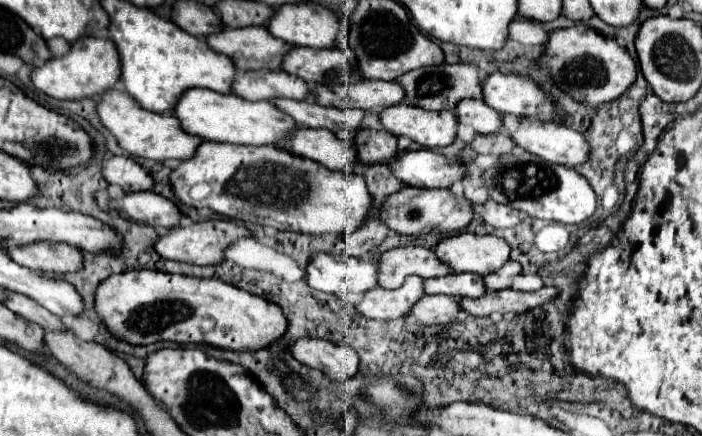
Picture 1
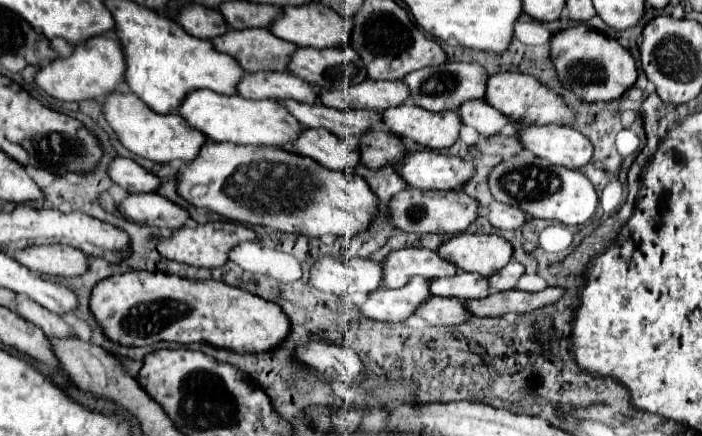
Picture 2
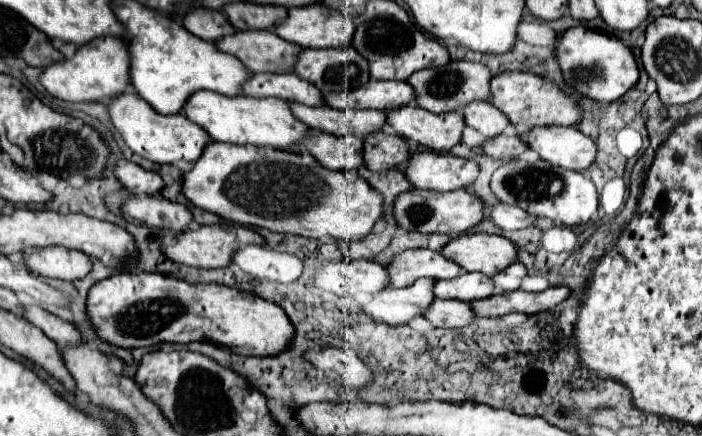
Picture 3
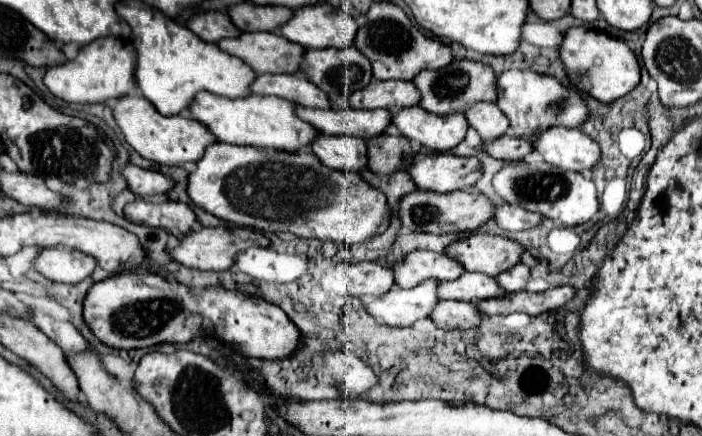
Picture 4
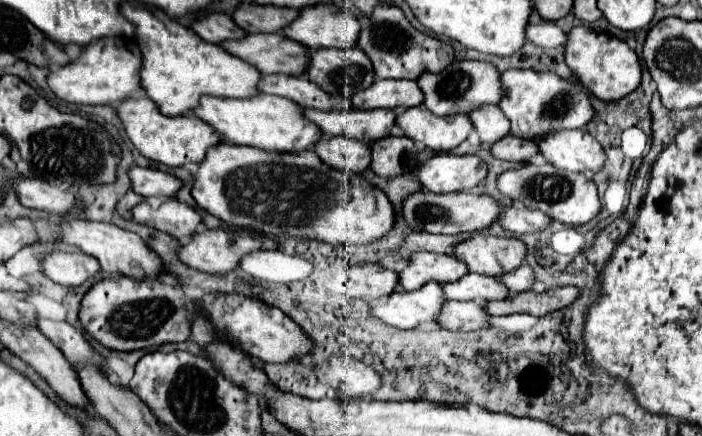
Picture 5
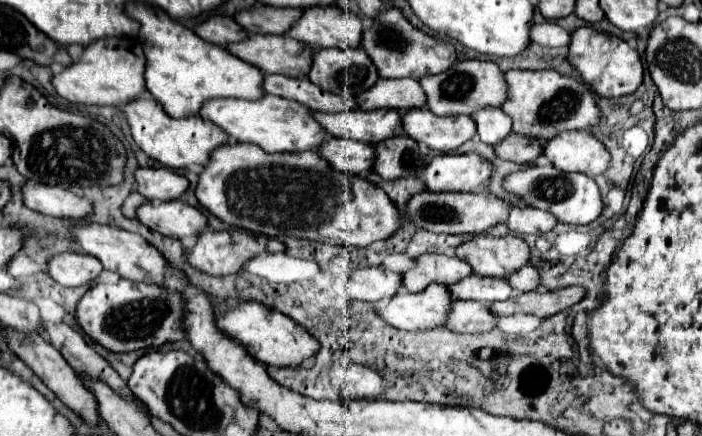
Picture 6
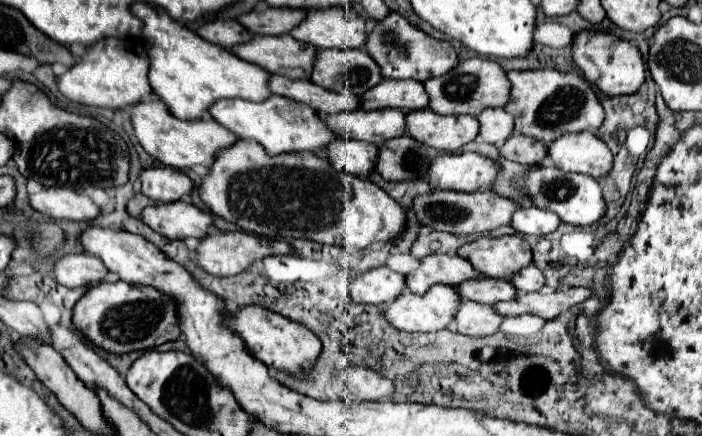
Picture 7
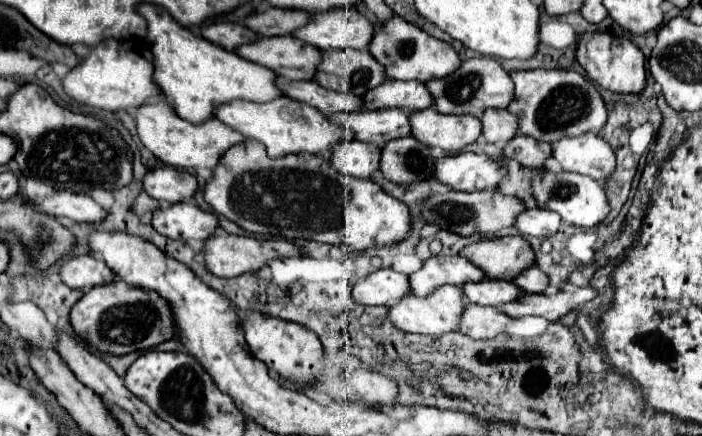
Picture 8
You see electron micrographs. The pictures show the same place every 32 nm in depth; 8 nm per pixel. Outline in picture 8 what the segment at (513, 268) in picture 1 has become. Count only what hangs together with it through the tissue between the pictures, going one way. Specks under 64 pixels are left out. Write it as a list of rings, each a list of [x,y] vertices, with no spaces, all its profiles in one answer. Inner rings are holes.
[[[532,266],[532,268],[524,270],[520,276],[516,276],[514,282],[528,294],[540,294],[540,292],[544,292],[548,288],[550,280],[538,266]]]

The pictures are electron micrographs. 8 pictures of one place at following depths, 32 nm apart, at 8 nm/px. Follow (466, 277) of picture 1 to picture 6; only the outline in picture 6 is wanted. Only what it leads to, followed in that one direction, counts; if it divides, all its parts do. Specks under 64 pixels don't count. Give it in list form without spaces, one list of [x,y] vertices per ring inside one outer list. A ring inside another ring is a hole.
[[[468,276],[458,284],[448,286],[450,294],[456,296],[456,300],[478,300],[478,302],[498,302],[508,300],[514,292],[510,284],[504,278],[488,278],[488,276]]]

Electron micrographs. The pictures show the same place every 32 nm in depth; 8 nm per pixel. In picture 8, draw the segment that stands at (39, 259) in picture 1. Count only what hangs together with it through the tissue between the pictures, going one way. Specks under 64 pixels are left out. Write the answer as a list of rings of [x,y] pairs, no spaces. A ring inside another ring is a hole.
[[[72,256],[60,268],[60,278],[70,288],[90,290],[100,284],[114,282],[114,272],[100,256]]]

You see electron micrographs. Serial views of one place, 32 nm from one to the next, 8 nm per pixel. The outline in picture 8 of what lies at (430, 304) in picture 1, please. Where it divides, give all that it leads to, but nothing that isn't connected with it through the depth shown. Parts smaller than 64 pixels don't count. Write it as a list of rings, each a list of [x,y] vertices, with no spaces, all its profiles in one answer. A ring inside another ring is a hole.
[[[468,304],[458,330],[470,338],[488,340],[488,338],[496,338],[498,334],[502,334],[510,320],[512,318],[500,312],[498,308]]]

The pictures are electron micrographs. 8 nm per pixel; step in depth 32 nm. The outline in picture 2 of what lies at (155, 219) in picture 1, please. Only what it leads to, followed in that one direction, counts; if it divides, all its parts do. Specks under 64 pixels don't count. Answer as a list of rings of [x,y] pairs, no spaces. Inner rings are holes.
[[[128,194],[124,204],[126,204],[124,218],[138,224],[168,228],[172,232],[176,228],[182,228],[190,218],[190,214],[182,206],[162,198],[160,194]]]

